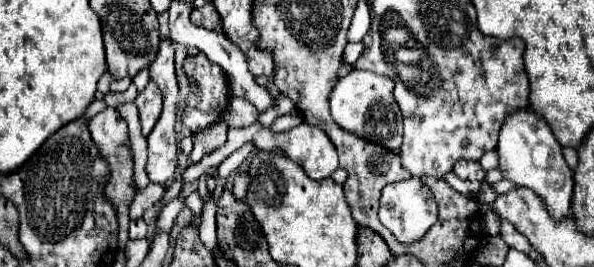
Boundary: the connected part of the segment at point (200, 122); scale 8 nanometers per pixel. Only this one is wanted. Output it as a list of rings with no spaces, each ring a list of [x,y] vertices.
[[[206,54],[188,56],[184,60],[184,70],[192,76],[200,88],[200,96],[188,96],[186,110],[182,112],[182,122],[194,134],[204,132],[212,124],[218,124],[228,110],[230,102],[230,84],[224,70],[210,62]]]

